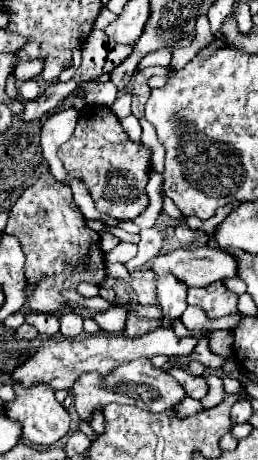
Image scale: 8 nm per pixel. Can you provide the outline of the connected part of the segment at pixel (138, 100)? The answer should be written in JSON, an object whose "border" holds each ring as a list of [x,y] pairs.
{"border":[[[149,66],[141,72],[135,74],[135,80],[133,80],[133,114],[137,118],[143,116],[143,106],[149,98],[149,86],[147,86],[147,80],[153,76],[153,74],[165,74],[167,76],[167,70],[161,68],[161,66]]]}

